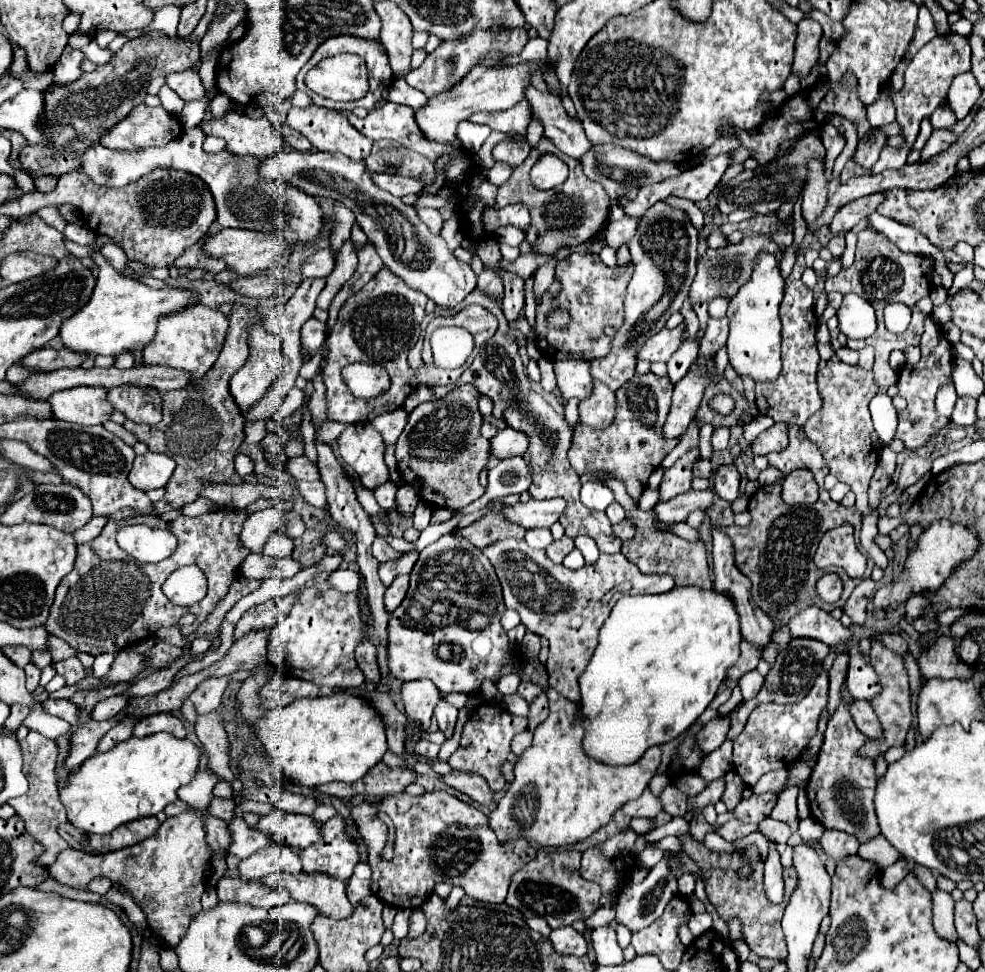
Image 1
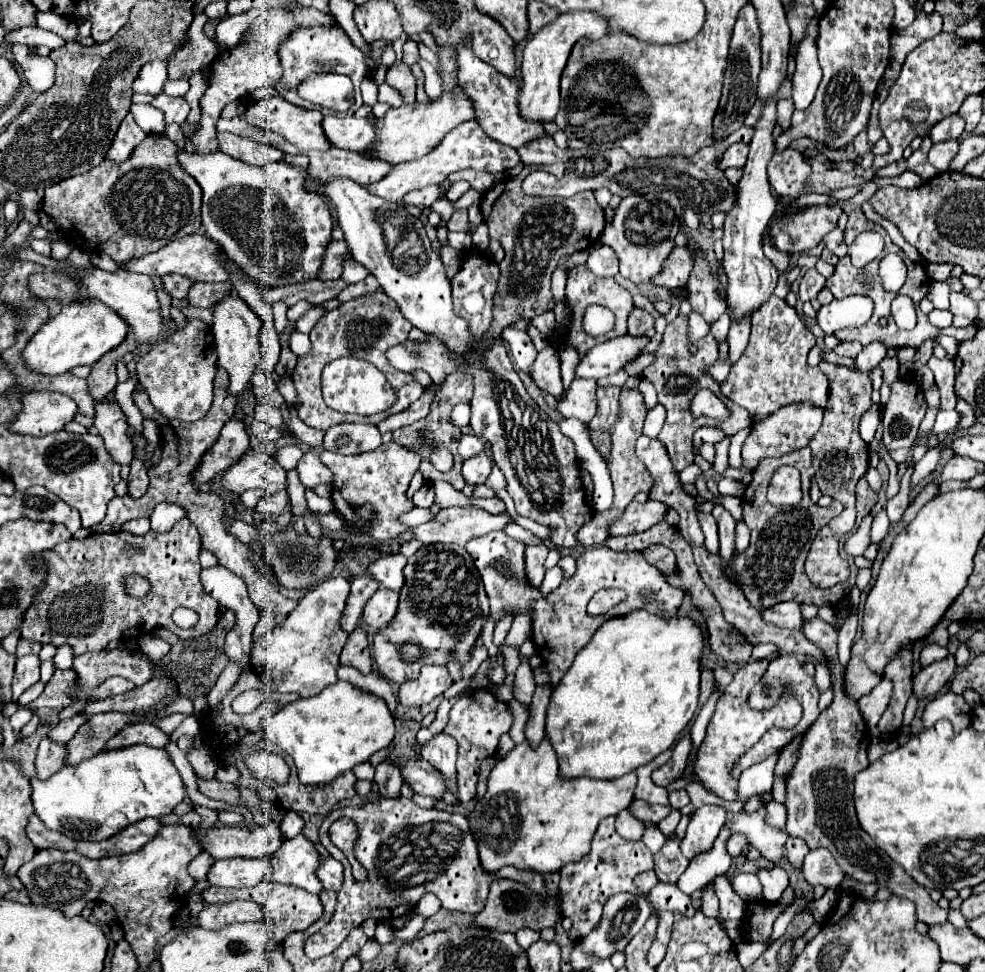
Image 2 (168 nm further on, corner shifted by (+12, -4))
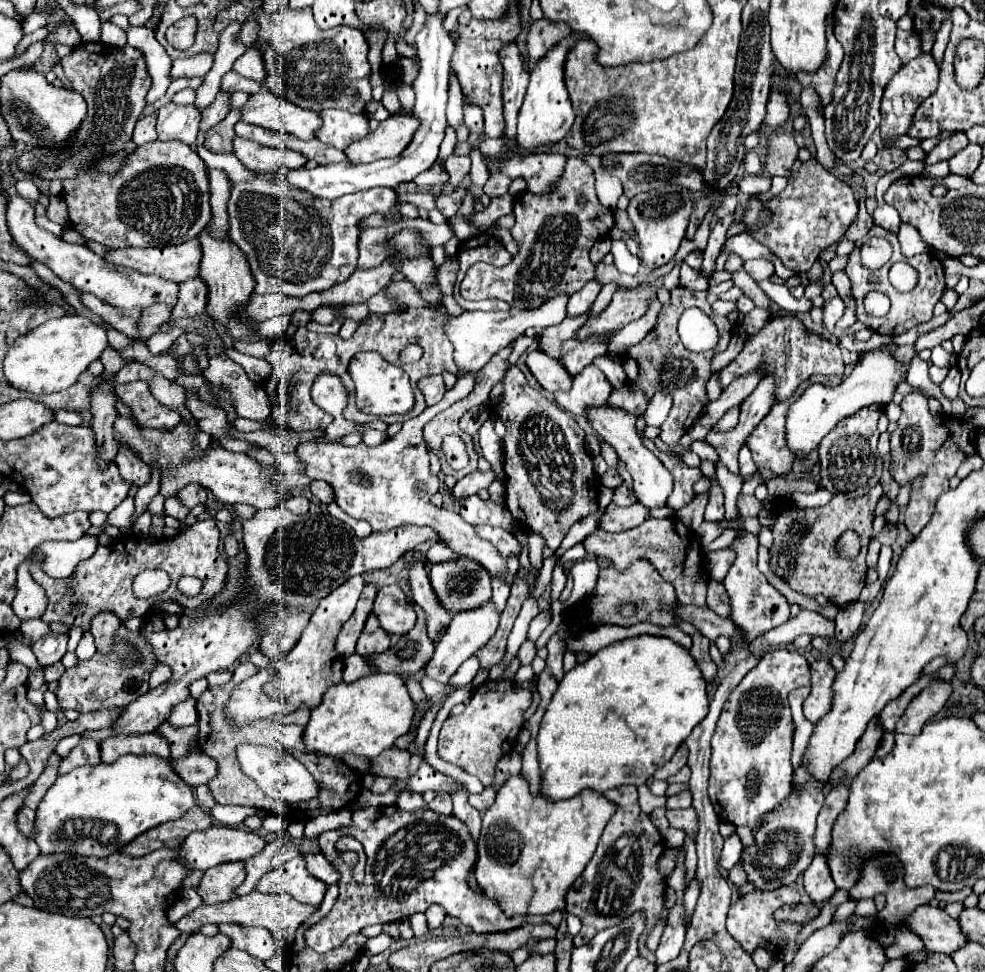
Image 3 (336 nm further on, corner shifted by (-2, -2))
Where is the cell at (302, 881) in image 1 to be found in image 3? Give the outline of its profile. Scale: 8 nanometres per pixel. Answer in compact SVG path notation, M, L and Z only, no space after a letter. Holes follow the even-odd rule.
M251 892L241 898L231 898L227 902L217 902L217 904L201 904L193 912L185 914L177 924L181 932L197 932L201 924L221 924L221 922L235 922L243 926L263 926L271 930L275 940L285 942L287 946L293 944L297 928L313 914L317 912L319 906L309 906L305 902L299 902L297 898L291 898L291 894L263 894L263 892Z

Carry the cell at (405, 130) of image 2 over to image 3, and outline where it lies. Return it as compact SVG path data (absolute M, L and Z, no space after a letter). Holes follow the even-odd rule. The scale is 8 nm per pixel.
M395 114L379 124L367 138L345 150L353 164L369 164L379 158L397 158L419 130L419 120L413 114Z

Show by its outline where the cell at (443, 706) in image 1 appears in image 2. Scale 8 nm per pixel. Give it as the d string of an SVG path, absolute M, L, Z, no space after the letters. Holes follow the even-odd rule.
M437 734L431 742L427 742L421 750L421 756L437 768L445 776L445 784L449 784L449 790L445 796L441 796L441 802L447 806L457 806L457 778L455 778L455 760L457 760L457 742L447 734Z

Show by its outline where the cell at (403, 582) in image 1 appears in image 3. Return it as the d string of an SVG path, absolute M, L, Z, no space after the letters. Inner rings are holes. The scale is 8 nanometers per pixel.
M383 586L377 592L373 614L389 634L407 634L415 624L415 612L399 586Z

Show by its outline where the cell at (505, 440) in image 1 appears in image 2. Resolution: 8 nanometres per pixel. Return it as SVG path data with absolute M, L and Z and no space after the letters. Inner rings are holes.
M485 450L479 456L463 462L465 484L471 484L471 486L483 484L489 474L491 474L491 460L489 460L489 456L487 456Z

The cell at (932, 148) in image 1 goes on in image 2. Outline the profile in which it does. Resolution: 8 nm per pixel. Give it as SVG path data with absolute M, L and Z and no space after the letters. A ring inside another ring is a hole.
M947 140L947 142L939 142L939 144L935 144L933 148L931 148L931 152L929 152L929 164L939 172L939 174L943 174L943 172L947 172L949 168L951 168L951 160L953 160L953 156L957 154L957 150L959 150L959 142L955 140Z

